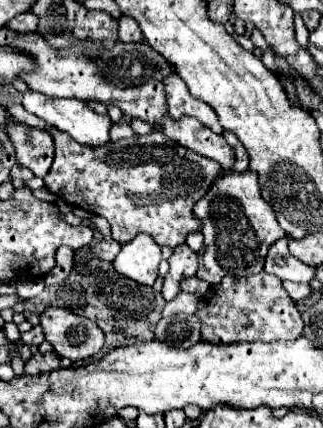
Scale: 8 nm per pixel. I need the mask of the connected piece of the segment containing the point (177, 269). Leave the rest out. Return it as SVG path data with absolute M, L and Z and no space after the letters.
M179 244L177 248L173 248L173 256L169 258L169 272L165 276L165 284L161 290L165 300L173 300L179 292L179 282L189 276L195 276L195 272L197 254L187 244Z

